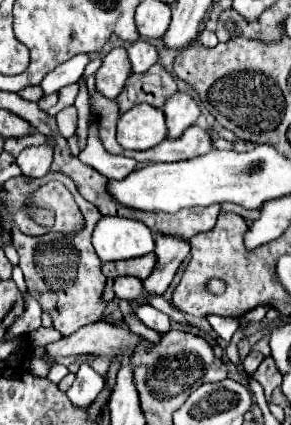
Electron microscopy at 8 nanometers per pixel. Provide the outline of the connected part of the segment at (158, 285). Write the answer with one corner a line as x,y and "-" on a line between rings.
155,235
157,263
151,277
143,279
145,291
149,295
163,295
169,289
179,265
187,255
189,255
189,241
183,241
179,237

